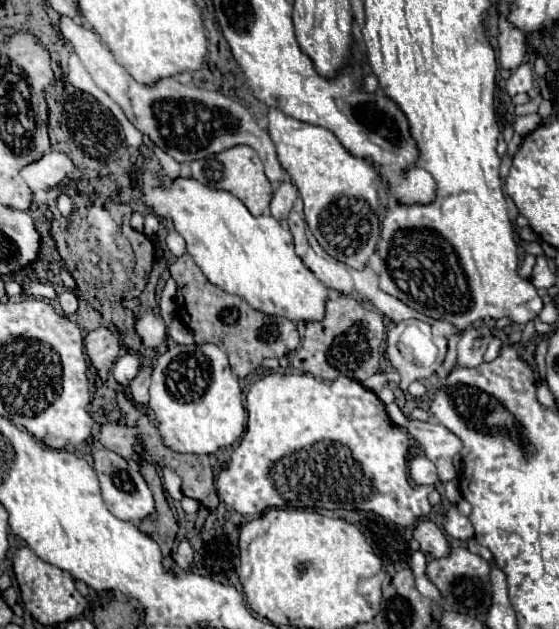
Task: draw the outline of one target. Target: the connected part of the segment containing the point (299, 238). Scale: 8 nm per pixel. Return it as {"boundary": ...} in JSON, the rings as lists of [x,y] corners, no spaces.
{"boundary":[[[291,211],[291,215],[289,215],[289,231],[293,235],[293,243],[295,243],[297,255],[303,257],[305,251],[309,249],[309,243],[307,243],[307,237],[305,237],[305,221],[295,211]]]}

